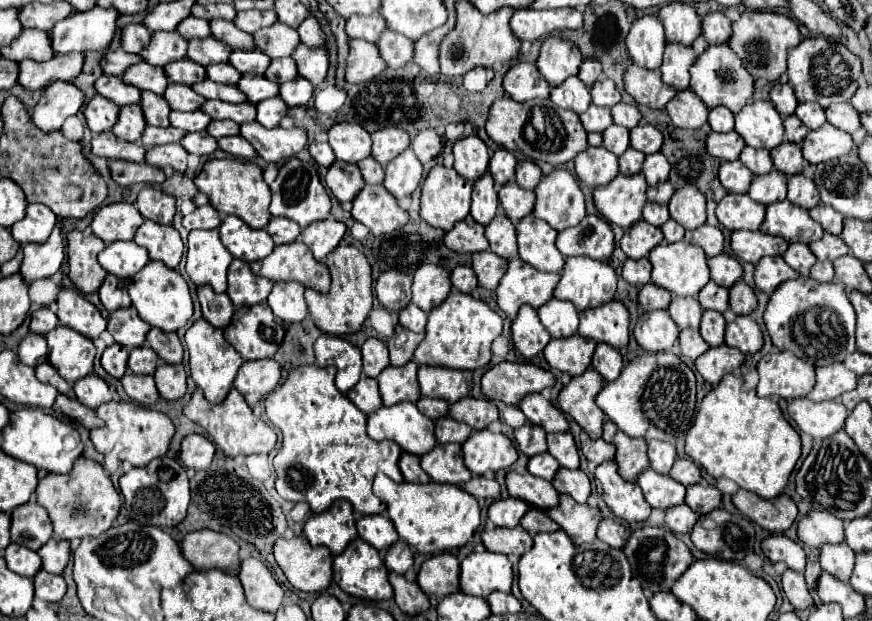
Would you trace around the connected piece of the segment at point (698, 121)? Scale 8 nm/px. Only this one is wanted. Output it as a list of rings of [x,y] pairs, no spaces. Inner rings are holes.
[[[682,90],[674,100],[670,100],[670,104],[666,104],[666,112],[678,128],[700,128],[706,124],[710,110],[702,100],[698,100],[698,96],[694,96],[692,90]]]

